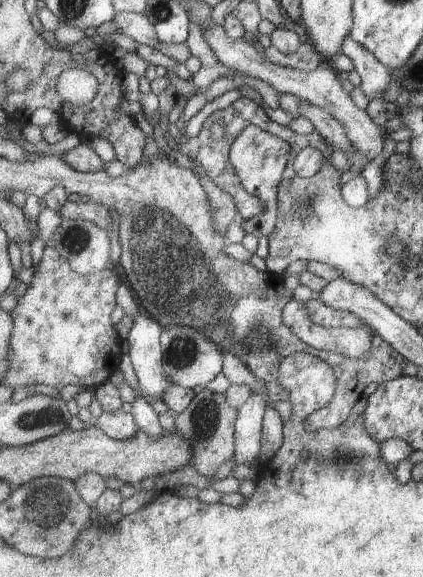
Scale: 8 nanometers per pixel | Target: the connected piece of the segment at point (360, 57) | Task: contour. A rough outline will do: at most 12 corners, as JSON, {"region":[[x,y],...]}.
{"region":[[347,36],[341,53],[352,59],[371,100],[388,94],[394,70]]}

